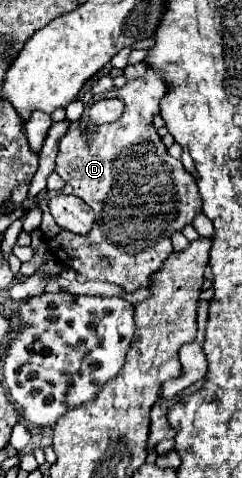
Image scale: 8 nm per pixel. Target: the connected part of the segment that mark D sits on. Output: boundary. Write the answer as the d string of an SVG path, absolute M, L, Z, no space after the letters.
M149 69L141 79L127 81L125 87L121 89L115 87L111 93L105 95L105 97L117 97L125 103L125 113L119 121L111 125L91 125L87 111L93 103L89 103L85 105L85 113L81 119L87 123L87 129L81 131L79 123L71 123L67 133L61 137L55 173L65 179L65 187L61 193L73 193L81 197L95 211L95 225L87 237L65 233L65 229L61 229L55 223L55 219L49 213L49 207L45 205L49 195L41 201L41 209L43 209L41 231L45 243L49 245L49 249L55 251L59 261L71 267L73 271L83 273L87 279L115 283L123 287L127 293L151 285L151 275L159 271L159 265L163 265L163 261L171 253L171 235L175 231L183 231L185 225L191 225L195 215L201 213L201 205L203 205L199 197L199 189L195 185L195 177L183 169L183 163L179 159L169 157L167 147L161 143L161 137L151 123L153 113L159 113L159 101L165 93L167 93L167 85L161 81L161 75Z

